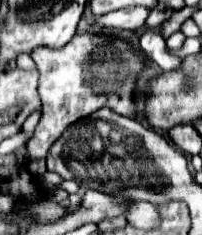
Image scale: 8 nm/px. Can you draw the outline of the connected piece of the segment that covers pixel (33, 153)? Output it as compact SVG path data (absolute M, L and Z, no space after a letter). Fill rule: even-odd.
M79 33L65 47L37 47L31 57L37 63L39 97L43 103L43 115L27 143L27 153L31 159L45 159L55 139L59 139L59 135L71 123L91 115L101 107L109 107L111 111L125 117L135 117L133 91L135 79L145 67L145 57L137 53L127 41L107 35Z

